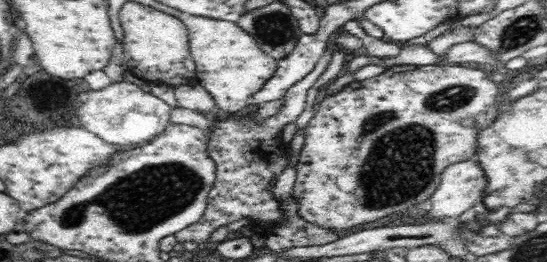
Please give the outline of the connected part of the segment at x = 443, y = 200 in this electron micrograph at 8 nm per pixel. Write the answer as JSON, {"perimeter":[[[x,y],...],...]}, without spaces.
{"perimeter":[[[476,157],[446,167],[437,190],[429,198],[432,209],[428,217],[457,218],[483,201],[488,178]]]}

